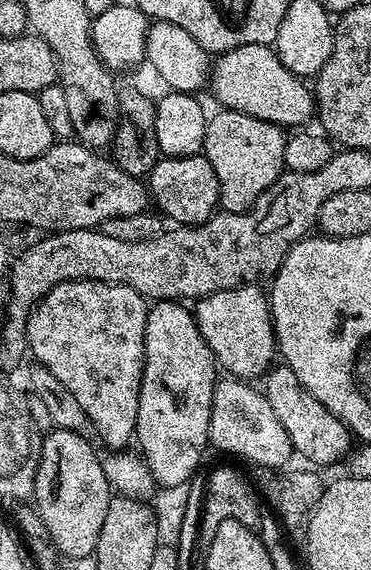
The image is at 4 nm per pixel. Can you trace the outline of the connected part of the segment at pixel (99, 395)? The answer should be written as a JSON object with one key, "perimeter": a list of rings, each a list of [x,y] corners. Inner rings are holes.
{"perimeter":[[[69,280],[57,284],[26,319],[29,355],[64,382],[84,406],[90,428],[98,431],[110,450],[125,449],[138,430],[147,311],[146,297],[132,286]]]}

